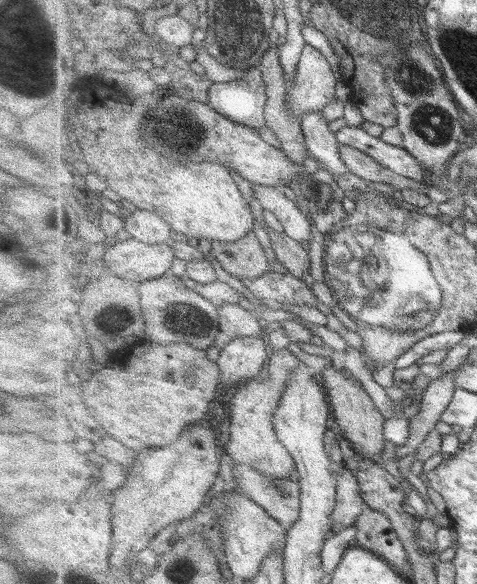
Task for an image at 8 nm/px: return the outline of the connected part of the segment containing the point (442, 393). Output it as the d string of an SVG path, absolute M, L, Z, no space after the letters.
M456 369L456 371L452 371L451 373L445 373L437 380L433 380L431 384L426 389L425 394L423 395L423 400L421 404L421 411L418 412L415 416L411 417L411 435L408 443L406 443L403 447L396 447L397 452L396 456L391 456L395 458L395 461L404 458L406 455L413 453L413 451L417 452L421 447L422 443L425 443L425 440L430 436L432 431L435 431L435 427L437 427L437 423L442 421L442 415L448 410L448 407L451 405L453 401L456 389L458 385L456 384L456 373L460 369Z

